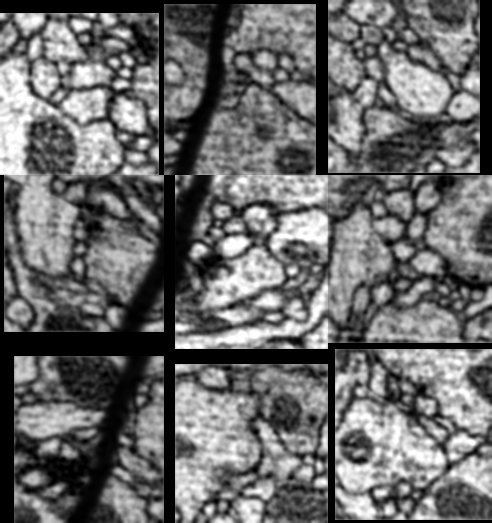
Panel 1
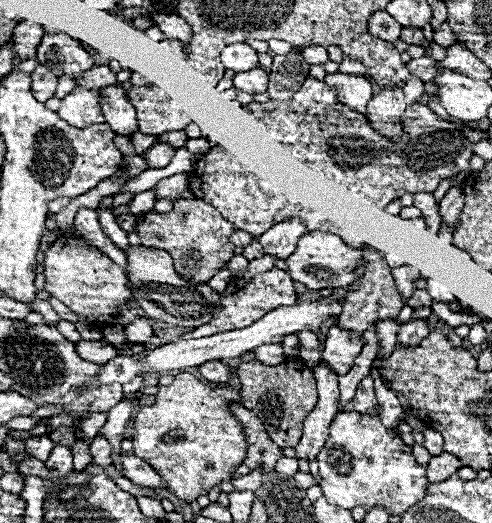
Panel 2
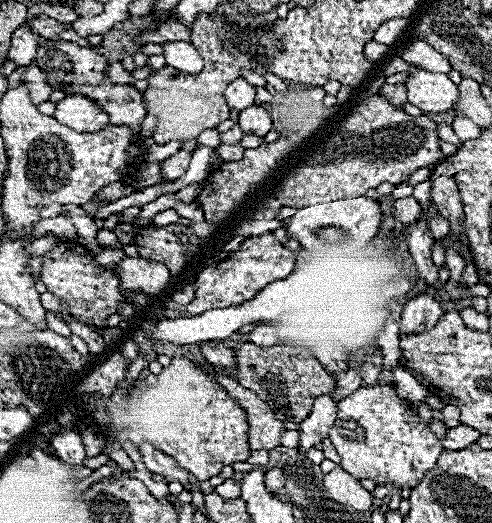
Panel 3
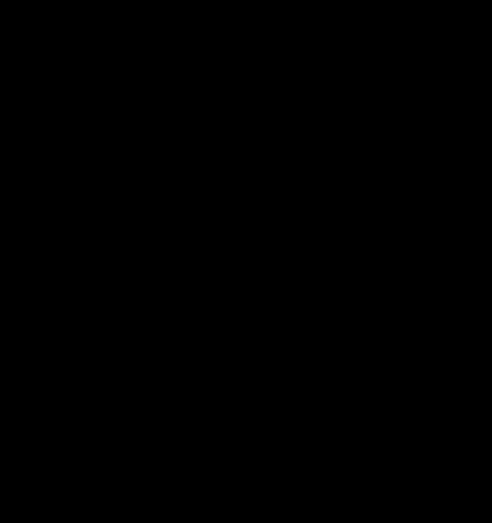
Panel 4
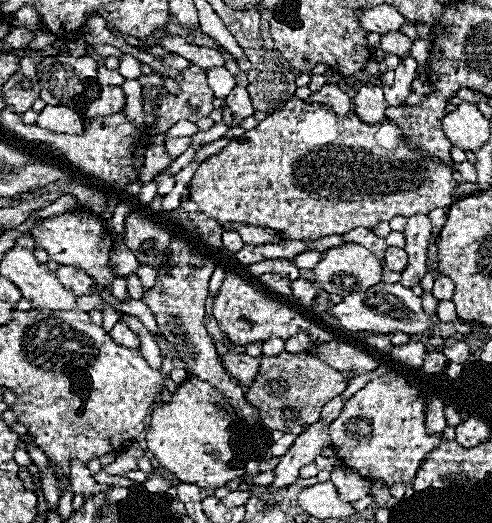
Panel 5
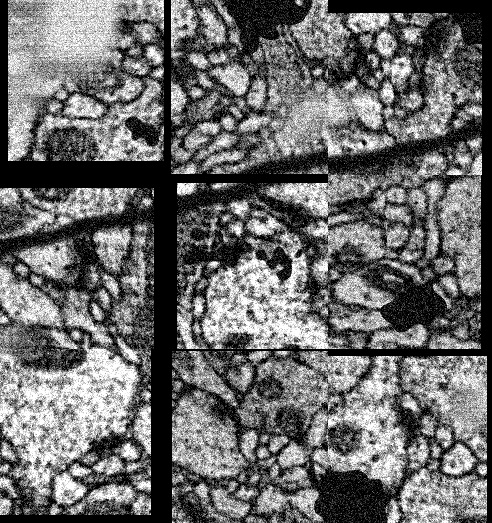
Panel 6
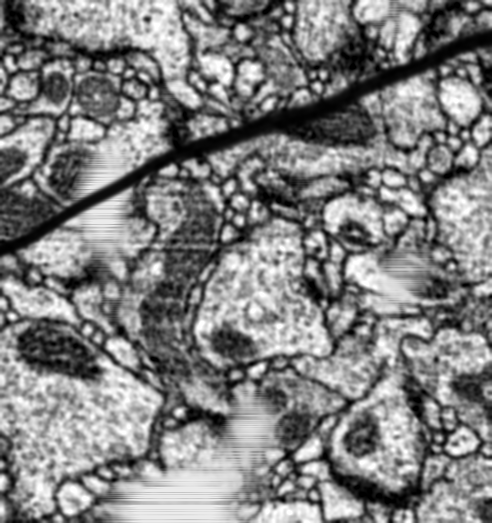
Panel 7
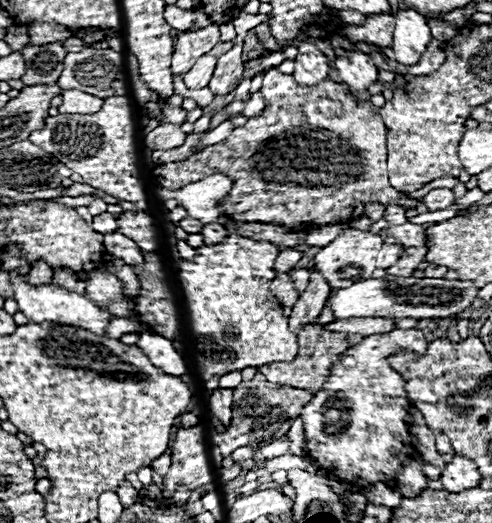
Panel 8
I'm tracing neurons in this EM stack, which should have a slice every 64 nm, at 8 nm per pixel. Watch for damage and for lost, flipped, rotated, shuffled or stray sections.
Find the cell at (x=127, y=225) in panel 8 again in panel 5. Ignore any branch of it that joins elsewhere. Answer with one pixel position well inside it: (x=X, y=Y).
(x=149, y=232)

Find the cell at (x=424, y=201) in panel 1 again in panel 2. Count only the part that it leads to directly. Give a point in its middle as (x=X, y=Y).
(x=452, y=206)

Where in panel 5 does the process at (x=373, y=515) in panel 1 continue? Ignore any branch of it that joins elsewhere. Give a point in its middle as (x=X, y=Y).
(x=322, y=499)

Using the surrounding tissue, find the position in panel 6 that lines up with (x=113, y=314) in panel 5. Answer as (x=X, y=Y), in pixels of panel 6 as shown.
(x=89, y=331)

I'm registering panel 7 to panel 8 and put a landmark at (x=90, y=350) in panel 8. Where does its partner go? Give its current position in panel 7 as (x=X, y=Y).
(x=70, y=348)

